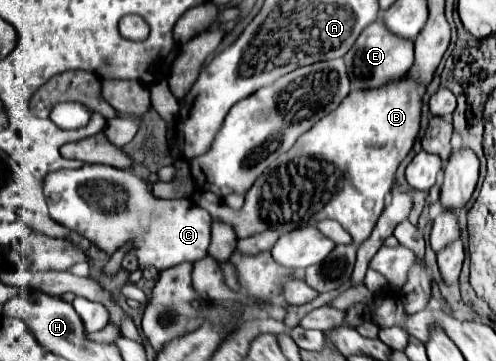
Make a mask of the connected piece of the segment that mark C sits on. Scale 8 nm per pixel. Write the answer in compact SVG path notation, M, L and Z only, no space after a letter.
M82 165L80 169L58 169L44 177L42 187L48 199L50 217L72 231L82 233L106 253L114 253L128 239L132 239L138 261L150 263L158 271L166 271L184 261L196 263L210 255L210 213L202 207L196 207L196 203L190 199L154 199L154 195L146 187L146 181L132 175L130 171L122 171L110 165Z

